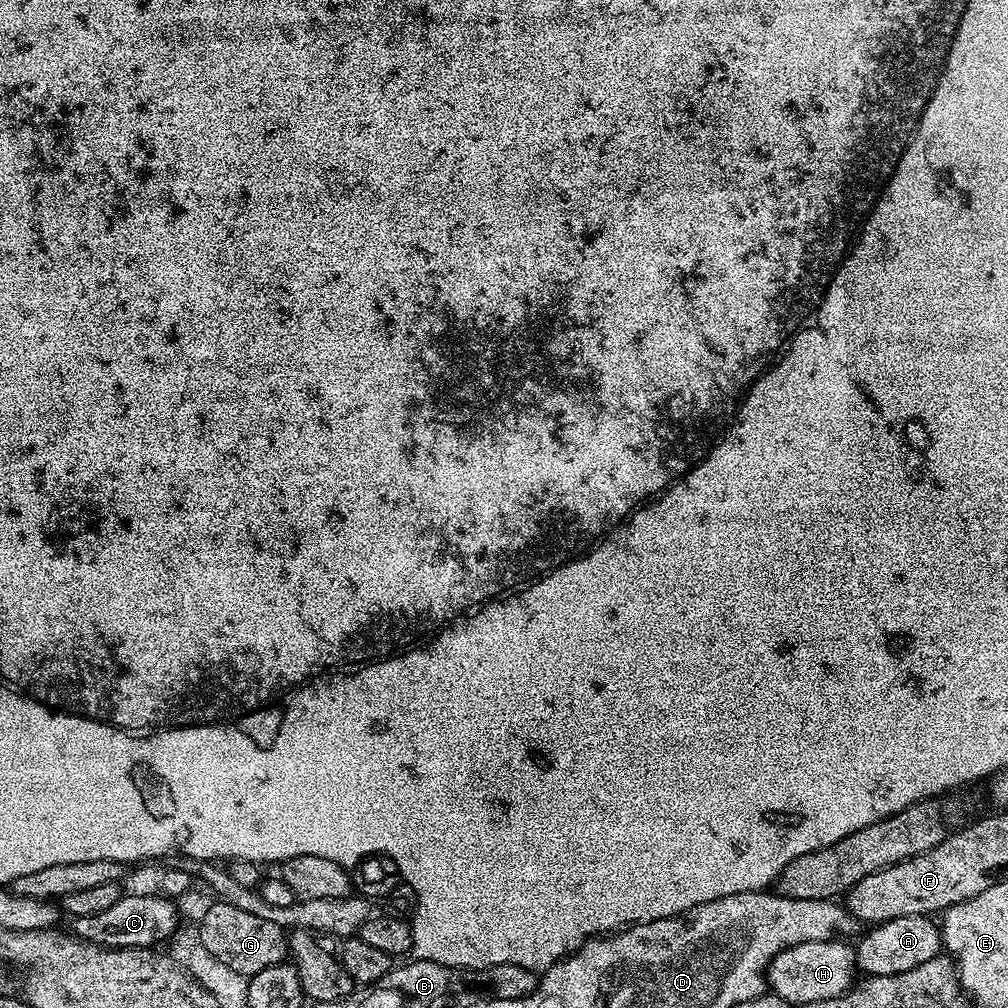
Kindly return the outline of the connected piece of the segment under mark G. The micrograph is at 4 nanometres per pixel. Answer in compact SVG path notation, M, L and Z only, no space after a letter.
M217 902L214 906L210 906L206 916L198 923L198 927L206 950L218 961L224 962L231 971L238 971L249 978L270 966L285 963L289 955L285 929L270 922L269 919L258 918L257 915L238 910L235 906Z

